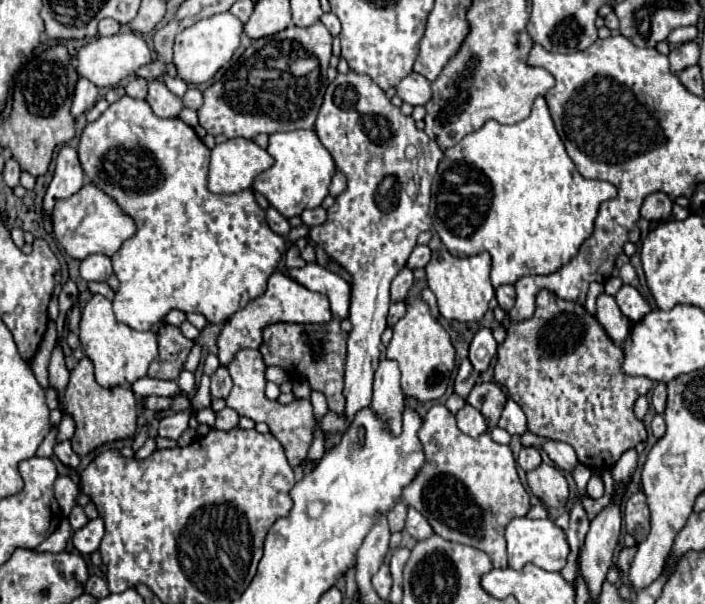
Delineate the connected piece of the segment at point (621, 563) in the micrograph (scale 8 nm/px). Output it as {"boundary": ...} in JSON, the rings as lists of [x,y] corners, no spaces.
{"boundary":[[[637,547],[621,549],[619,559],[617,559],[617,567],[623,571],[623,573],[621,573],[621,581],[623,581],[623,583],[627,583],[627,585],[629,585],[629,581],[625,581],[625,579],[627,579],[627,567],[631,565],[631,559],[635,557],[635,551],[637,551]]]}

